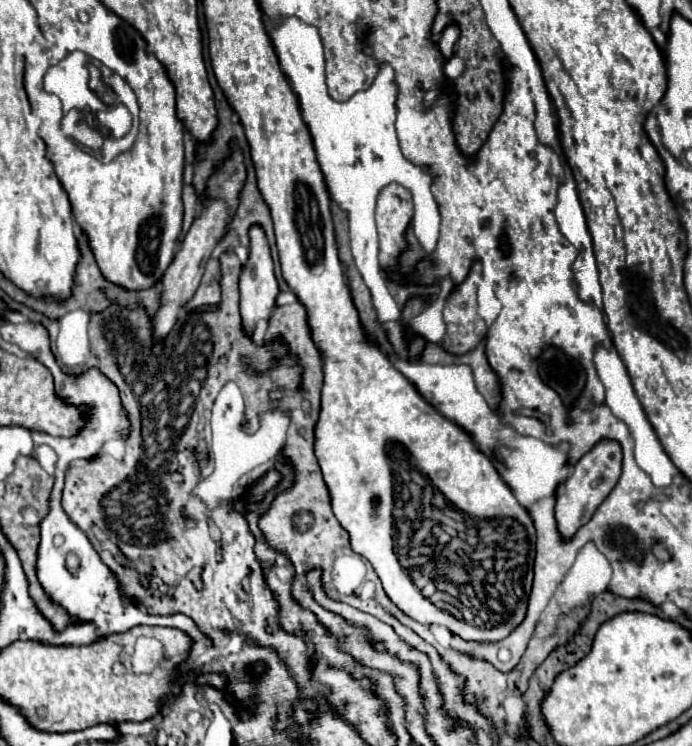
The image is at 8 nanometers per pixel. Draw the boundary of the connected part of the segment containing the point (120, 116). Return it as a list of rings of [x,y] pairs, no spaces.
[[[118,106],[114,110],[108,110],[108,112],[98,112],[96,114],[96,124],[92,124],[94,128],[98,130],[104,130],[108,134],[114,134],[116,138],[124,136],[128,130],[130,130],[130,114],[126,108]]]

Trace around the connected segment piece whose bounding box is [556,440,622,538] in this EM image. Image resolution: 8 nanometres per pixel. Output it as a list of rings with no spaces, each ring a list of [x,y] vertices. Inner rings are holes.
[[[600,440],[588,454],[584,454],[574,464],[572,478],[568,478],[564,482],[566,490],[564,490],[562,496],[558,496],[558,502],[556,502],[558,530],[566,538],[574,536],[574,532],[590,520],[594,510],[602,504],[602,500],[610,494],[610,490],[618,482],[620,468],[622,468],[622,448],[620,448],[620,444],[616,440]]]

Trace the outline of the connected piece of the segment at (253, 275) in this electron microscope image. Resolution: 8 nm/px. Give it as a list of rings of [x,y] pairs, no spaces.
[[[254,224],[248,232],[250,236],[250,252],[248,252],[248,262],[242,268],[240,274],[240,314],[242,314],[242,322],[244,322],[244,330],[248,336],[252,336],[252,330],[256,326],[258,320],[268,320],[270,312],[276,304],[276,296],[278,296],[278,282],[274,276],[274,266],[272,266],[272,258],[270,258],[270,246],[264,234],[264,228]]]

